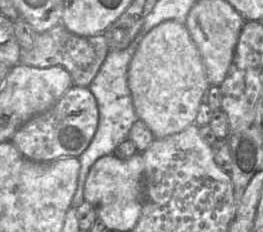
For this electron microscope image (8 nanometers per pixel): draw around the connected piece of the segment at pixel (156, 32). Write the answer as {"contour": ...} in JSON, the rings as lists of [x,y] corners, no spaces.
{"contour":[[[165,20],[140,41],[127,72],[133,106],[153,136],[176,134],[195,123],[202,96],[210,87],[201,54],[185,24]]]}

